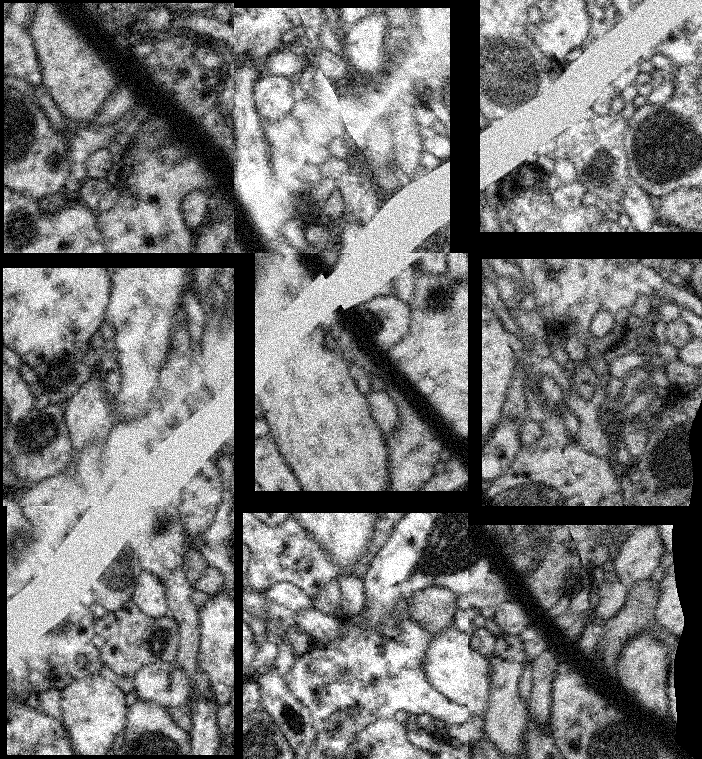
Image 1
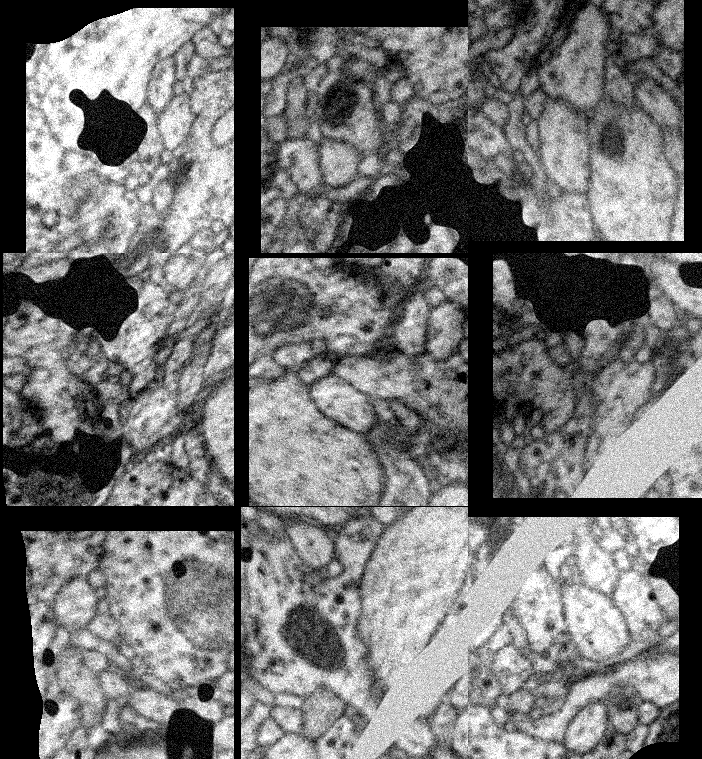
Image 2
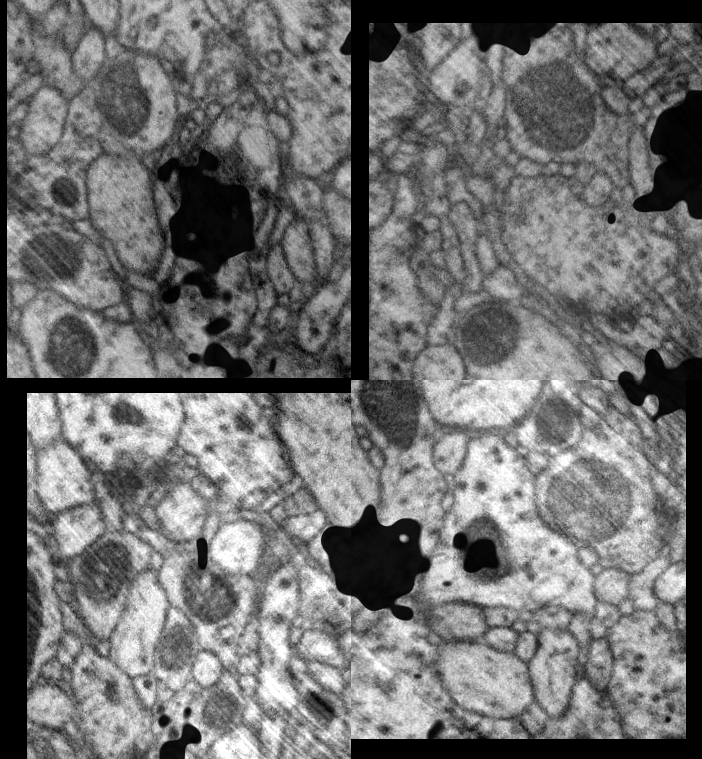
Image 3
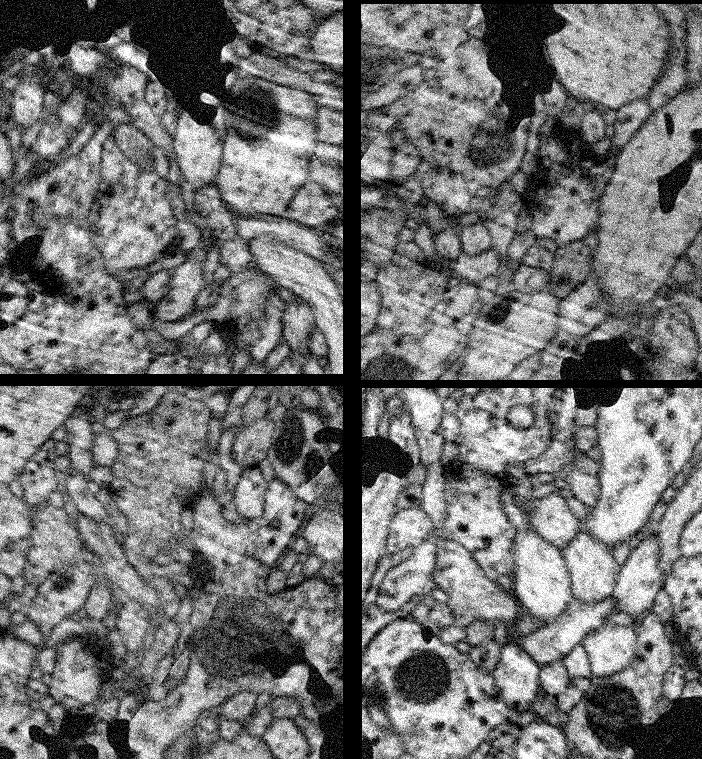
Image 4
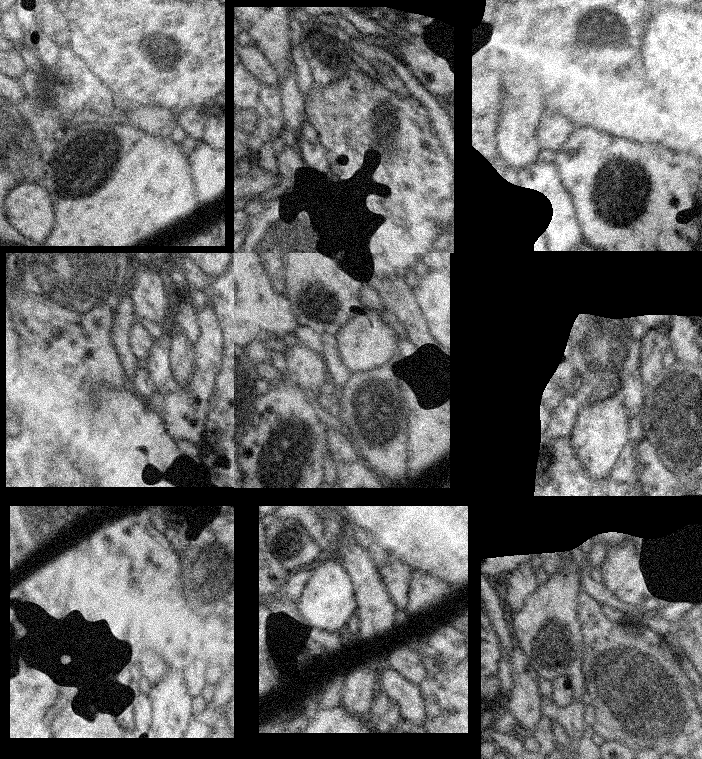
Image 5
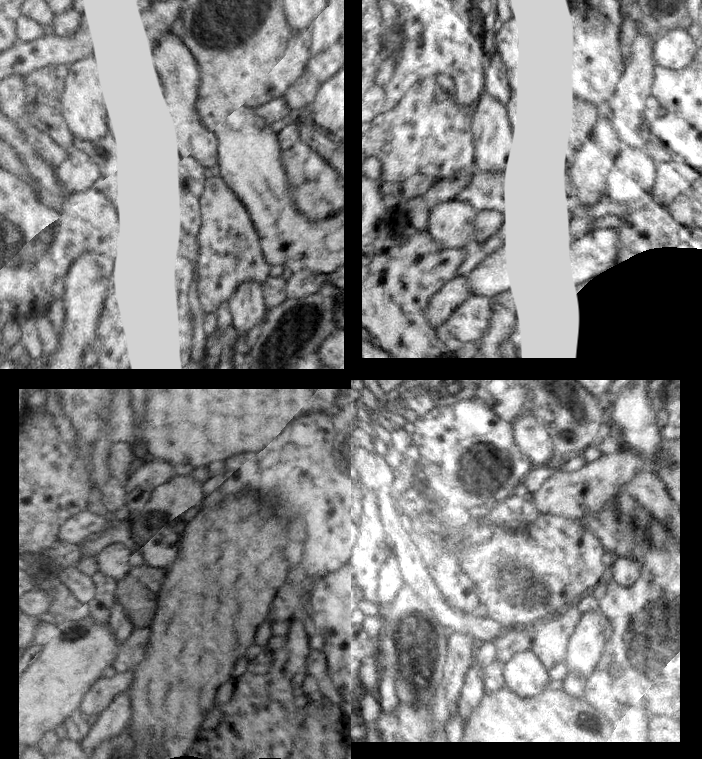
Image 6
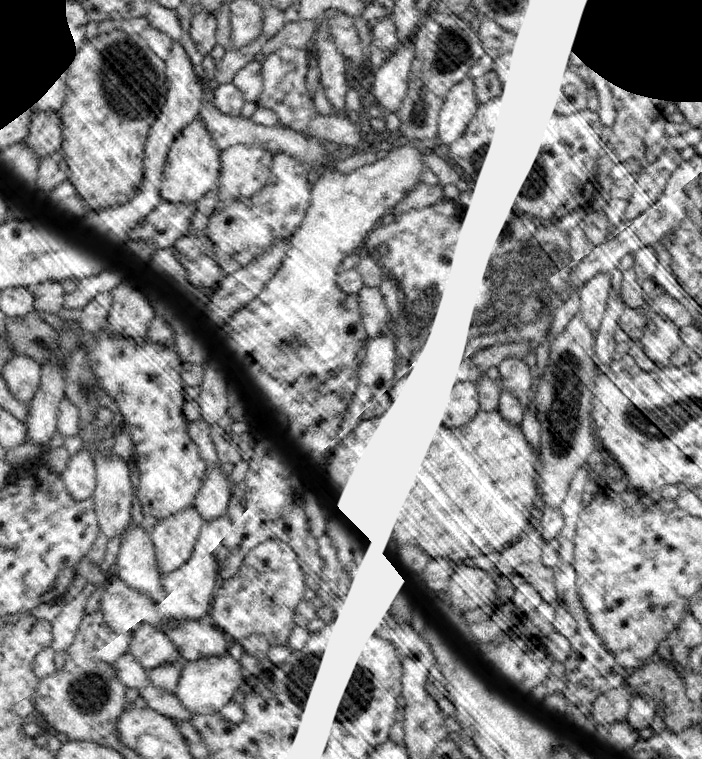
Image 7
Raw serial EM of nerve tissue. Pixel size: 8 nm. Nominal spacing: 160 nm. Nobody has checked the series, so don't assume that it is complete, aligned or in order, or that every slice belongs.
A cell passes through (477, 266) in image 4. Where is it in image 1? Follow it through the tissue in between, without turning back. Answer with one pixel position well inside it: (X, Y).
(511, 619)

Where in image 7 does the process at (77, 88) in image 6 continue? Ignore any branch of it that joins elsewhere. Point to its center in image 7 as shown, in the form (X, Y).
(190, 164)

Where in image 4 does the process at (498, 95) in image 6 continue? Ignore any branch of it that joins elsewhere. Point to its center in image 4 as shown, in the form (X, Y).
(554, 521)

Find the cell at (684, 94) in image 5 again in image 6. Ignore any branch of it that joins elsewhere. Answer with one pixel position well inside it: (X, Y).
(237, 28)

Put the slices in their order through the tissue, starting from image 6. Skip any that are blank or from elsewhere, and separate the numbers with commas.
6, 7, 4, 2, 1, 3, 5

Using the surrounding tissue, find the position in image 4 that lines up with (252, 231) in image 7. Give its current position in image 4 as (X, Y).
(134, 233)

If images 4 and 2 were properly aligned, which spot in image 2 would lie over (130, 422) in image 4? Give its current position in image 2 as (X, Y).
(199, 93)

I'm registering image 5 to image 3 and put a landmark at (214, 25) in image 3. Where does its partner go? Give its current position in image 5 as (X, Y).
(268, 105)

